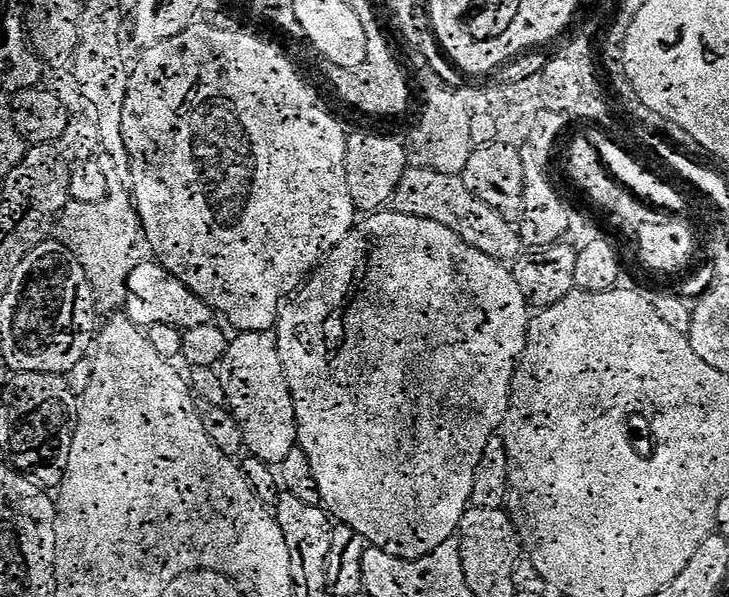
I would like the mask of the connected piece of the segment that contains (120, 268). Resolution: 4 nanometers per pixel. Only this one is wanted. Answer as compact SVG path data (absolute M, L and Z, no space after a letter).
M113 191L98 204L85 205L81 211L84 219L72 234L72 251L82 262L83 270L95 292L97 317L112 318L119 313L118 310L123 311L128 303L130 274L140 263L145 263L151 257L152 251L141 216L129 193Z

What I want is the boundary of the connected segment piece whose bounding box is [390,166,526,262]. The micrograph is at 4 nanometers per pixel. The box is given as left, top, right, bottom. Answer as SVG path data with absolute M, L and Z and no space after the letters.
M409 166L391 198L390 208L398 214L438 222L438 226L454 230L459 238L474 246L474 249L482 250L482 253L488 254L492 259L515 262L521 258L526 248L519 227L509 217L494 210L494 206L482 202L482 198L478 198L463 175L442 174L433 168Z

